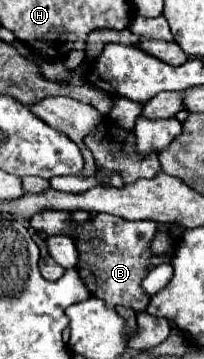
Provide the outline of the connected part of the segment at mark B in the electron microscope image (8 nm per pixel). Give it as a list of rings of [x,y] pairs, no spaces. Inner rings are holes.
[[[42,211],[40,215],[30,219],[30,225],[36,231],[46,235],[68,235],[74,239],[76,249],[80,253],[76,271],[84,281],[90,295],[102,299],[108,307],[130,307],[134,311],[144,311],[150,303],[150,295],[142,289],[142,279],[148,275],[150,265],[150,243],[156,235],[158,223],[154,221],[126,221],[122,217],[98,213],[84,221],[82,225],[72,221],[70,211]],[[96,247],[96,255],[94,249]],[[100,253],[100,255],[98,255]],[[96,263],[98,269],[92,269]]]

